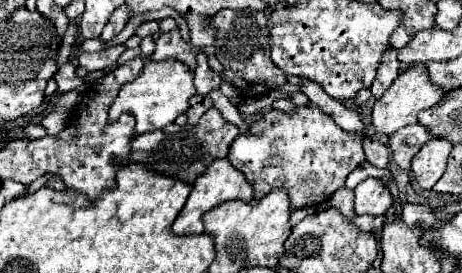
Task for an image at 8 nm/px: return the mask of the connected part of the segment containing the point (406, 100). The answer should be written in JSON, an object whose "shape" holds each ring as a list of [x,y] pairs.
{"shape":[[[411,66],[407,68],[405,72],[401,72],[395,82],[391,84],[391,88],[375,102],[373,106],[373,112],[371,112],[371,118],[373,118],[373,128],[379,132],[379,134],[395,134],[399,128],[403,126],[411,126],[411,124],[417,124],[417,114],[421,110],[427,110],[427,108],[433,108],[435,104],[439,104],[443,98],[441,94],[441,88],[433,86],[427,78],[427,72],[423,66]]]}

